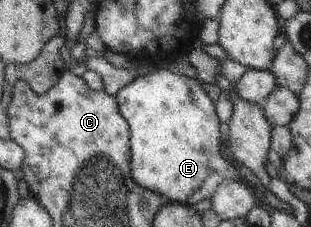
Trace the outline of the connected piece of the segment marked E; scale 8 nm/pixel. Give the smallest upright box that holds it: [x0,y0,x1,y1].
[116,66,233,206]

